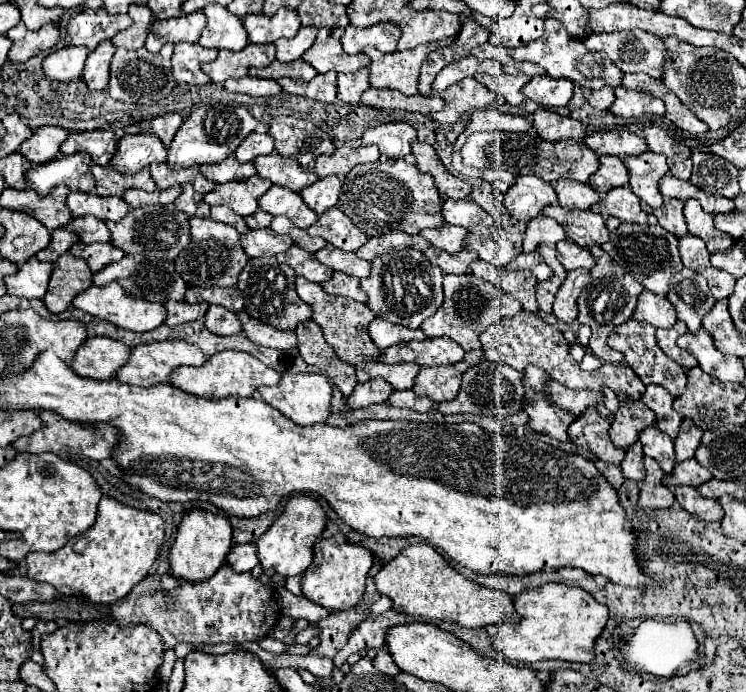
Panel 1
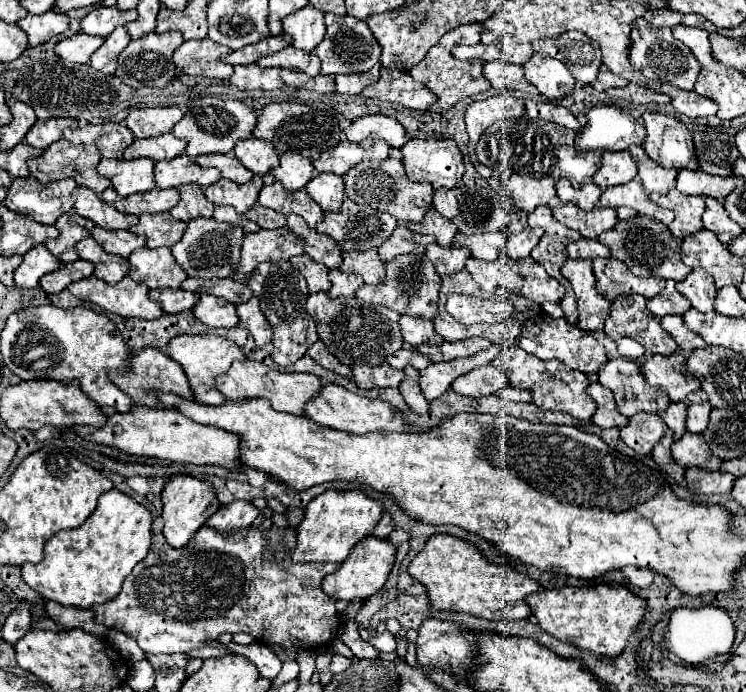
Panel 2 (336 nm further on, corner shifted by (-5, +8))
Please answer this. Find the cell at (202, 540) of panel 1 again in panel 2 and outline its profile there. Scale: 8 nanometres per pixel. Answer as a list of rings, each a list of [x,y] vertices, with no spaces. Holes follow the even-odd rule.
[[[173,475],[163,491],[161,491],[161,503],[163,503],[163,535],[167,539],[167,543],[171,547],[183,547],[187,541],[193,539],[193,535],[197,533],[197,529],[201,525],[205,525],[205,521],[219,509],[219,501],[217,501],[217,495],[215,495],[215,489],[205,483],[205,481],[199,481],[191,475]]]

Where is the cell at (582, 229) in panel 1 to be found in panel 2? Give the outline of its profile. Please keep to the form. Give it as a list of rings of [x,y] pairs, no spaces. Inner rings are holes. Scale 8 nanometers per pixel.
[[[559,203],[553,209],[553,217],[569,229],[579,231],[587,239],[597,239],[601,233],[611,231],[617,223],[615,209],[595,207],[593,211],[583,211],[571,203]]]

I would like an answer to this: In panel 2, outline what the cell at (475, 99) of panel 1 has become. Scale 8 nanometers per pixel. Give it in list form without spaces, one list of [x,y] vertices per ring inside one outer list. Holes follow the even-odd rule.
[[[453,33],[443,35],[441,41],[425,55],[425,59],[409,71],[415,81],[423,83],[431,93],[437,95],[437,103],[435,103],[433,111],[447,111],[457,101],[461,101],[465,97],[471,97],[475,93],[483,93],[483,91],[487,91],[491,87],[491,85],[487,85],[487,79],[481,73],[483,61],[479,61],[479,59],[471,59],[471,61],[459,61],[459,59],[455,59],[451,55],[453,45],[455,45],[453,43]]]

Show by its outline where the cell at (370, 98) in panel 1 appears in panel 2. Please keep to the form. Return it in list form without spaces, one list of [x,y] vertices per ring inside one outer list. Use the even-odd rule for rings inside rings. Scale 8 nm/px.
[[[385,67],[381,69],[381,79],[375,85],[365,87],[363,95],[371,99],[401,103],[417,111],[425,111],[437,101],[437,97],[429,93],[427,87],[417,83],[407,71],[385,69]]]

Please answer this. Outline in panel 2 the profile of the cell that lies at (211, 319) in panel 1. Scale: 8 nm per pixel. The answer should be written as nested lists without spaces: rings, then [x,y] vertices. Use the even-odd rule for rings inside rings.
[[[207,293],[201,295],[201,299],[193,307],[193,313],[207,327],[235,327],[239,323],[237,309],[233,303],[227,303],[219,297],[207,295]]]

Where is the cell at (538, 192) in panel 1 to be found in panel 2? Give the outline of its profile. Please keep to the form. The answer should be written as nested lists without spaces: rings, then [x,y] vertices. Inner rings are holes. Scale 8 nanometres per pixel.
[[[513,173],[505,183],[513,195],[515,207],[531,213],[539,205],[547,205],[551,197],[555,197],[555,185],[551,177],[533,179],[527,175]]]

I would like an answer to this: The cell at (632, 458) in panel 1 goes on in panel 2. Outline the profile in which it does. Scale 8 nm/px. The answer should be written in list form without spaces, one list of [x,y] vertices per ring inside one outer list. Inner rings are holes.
[[[637,413],[621,429],[621,439],[639,455],[649,455],[653,445],[665,435],[667,425],[657,413]]]

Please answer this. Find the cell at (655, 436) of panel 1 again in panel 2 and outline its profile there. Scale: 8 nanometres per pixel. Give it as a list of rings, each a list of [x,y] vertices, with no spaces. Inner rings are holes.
[[[671,403],[665,411],[657,413],[667,427],[673,431],[673,439],[677,441],[685,433],[685,415],[687,415],[687,405],[685,403]]]

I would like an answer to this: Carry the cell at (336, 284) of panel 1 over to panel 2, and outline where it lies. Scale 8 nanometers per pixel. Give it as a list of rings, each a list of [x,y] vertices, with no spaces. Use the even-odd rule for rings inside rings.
[[[333,269],[329,271],[329,281],[331,281],[331,289],[329,289],[329,297],[335,299],[335,297],[353,297],[355,291],[363,285],[363,279],[359,275],[349,275],[349,273],[343,273],[339,269]]]

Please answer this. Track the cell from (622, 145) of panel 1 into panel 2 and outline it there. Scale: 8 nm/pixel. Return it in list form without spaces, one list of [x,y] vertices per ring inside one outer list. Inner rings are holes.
[[[597,105],[587,113],[587,123],[575,137],[575,145],[579,151],[623,151],[635,143],[643,143],[645,127],[641,119],[635,119],[631,111],[619,109],[615,105]]]

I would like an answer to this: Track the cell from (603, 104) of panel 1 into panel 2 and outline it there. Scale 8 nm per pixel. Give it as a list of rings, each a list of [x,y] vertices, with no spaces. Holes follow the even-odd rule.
[[[603,71],[599,75],[599,87],[601,87],[601,91],[607,89],[607,87],[623,87],[623,85],[627,85],[627,81],[623,77],[613,75],[611,71]]]

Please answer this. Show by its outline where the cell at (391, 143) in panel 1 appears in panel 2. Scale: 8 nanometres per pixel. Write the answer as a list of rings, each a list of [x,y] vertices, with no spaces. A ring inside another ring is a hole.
[[[363,115],[351,121],[345,129],[345,135],[351,143],[361,143],[365,139],[383,139],[391,147],[403,147],[407,143],[405,129],[399,121],[385,115]]]

